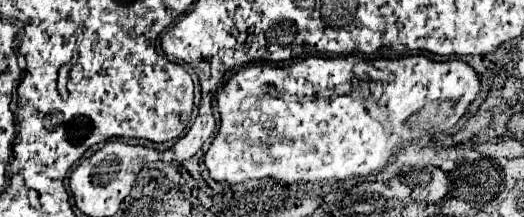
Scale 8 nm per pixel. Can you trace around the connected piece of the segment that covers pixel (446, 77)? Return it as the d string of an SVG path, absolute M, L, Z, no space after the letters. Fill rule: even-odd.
M312 56L312 58L306 58L300 60L300 62L294 62L294 64L288 64L288 66L266 66L266 64L254 64L254 66L246 66L242 70L238 70L226 84L224 88L221 88L216 94L216 102L218 106L218 112L220 112L220 128L218 130L218 138L212 140L212 146L208 148L208 158L206 158L206 168L210 172L210 176L214 180L224 180L228 184L240 184L244 182L246 178L276 178L276 180L282 180L282 182L288 182L288 184L296 184L296 182L318 182L318 180L346 180L346 178L352 178L352 176L368 176L368 174L374 174L378 170L382 170L386 166L386 162L390 160L390 156L406 146L408 142L414 142L422 136L422 132L426 134L436 134L436 132L444 132L448 128L452 128L460 118L462 114L466 112L466 108L470 106L470 102L478 96L480 92L480 78L476 76L476 72L460 62L460 60L450 60L450 62L434 62L426 56L406 56L406 58L400 58L400 60L386 60L384 62L384 68L388 72L394 74L394 82L392 84L382 84L382 82L370 82L366 84L362 90L358 90L354 86L354 80L352 80L352 68L354 64L358 64L360 60L354 58L354 56L338 56L337 57L324 57ZM366 92L370 92L370 96L374 98L376 104L372 104L372 100L366 98Z

